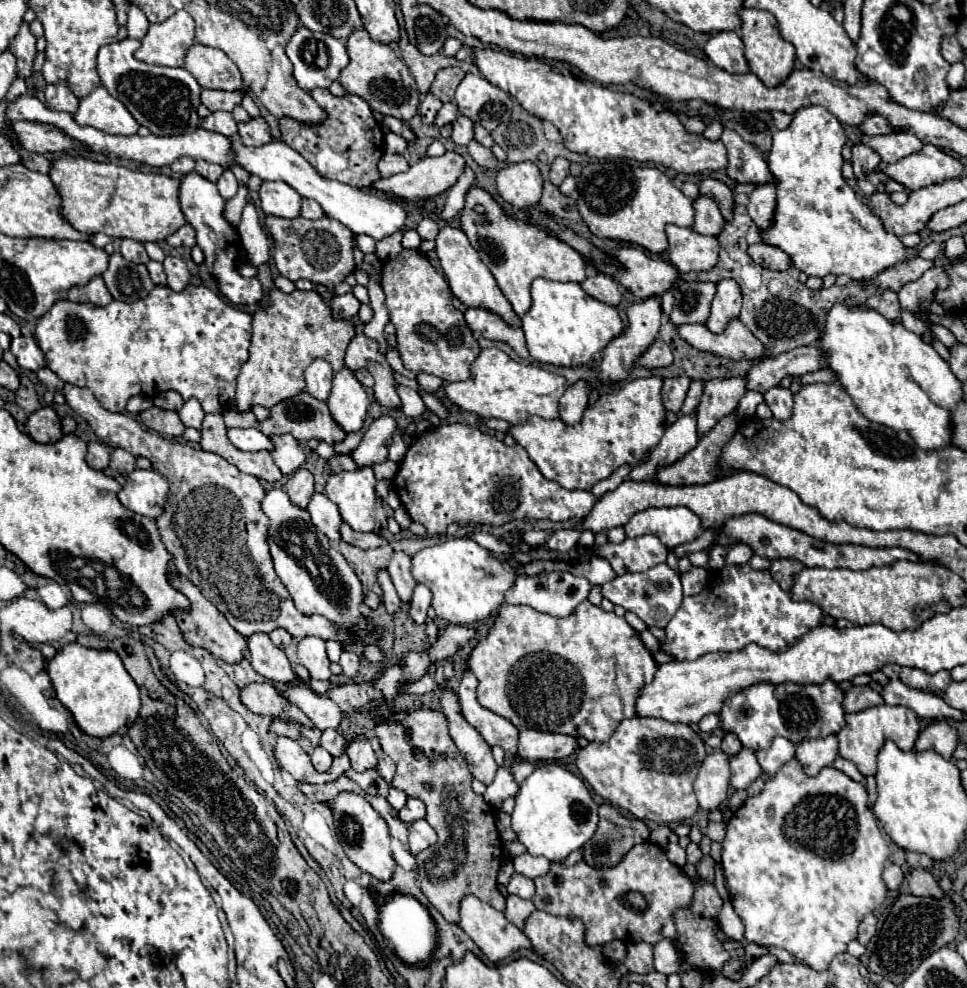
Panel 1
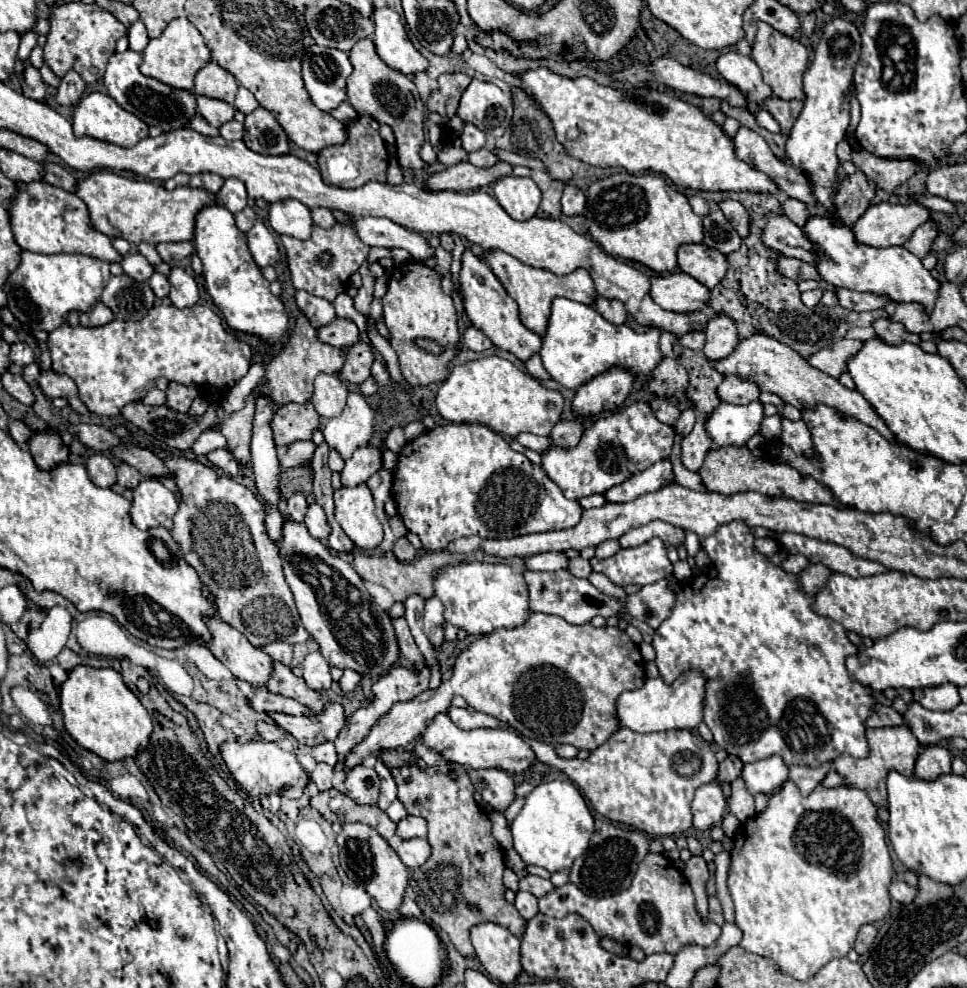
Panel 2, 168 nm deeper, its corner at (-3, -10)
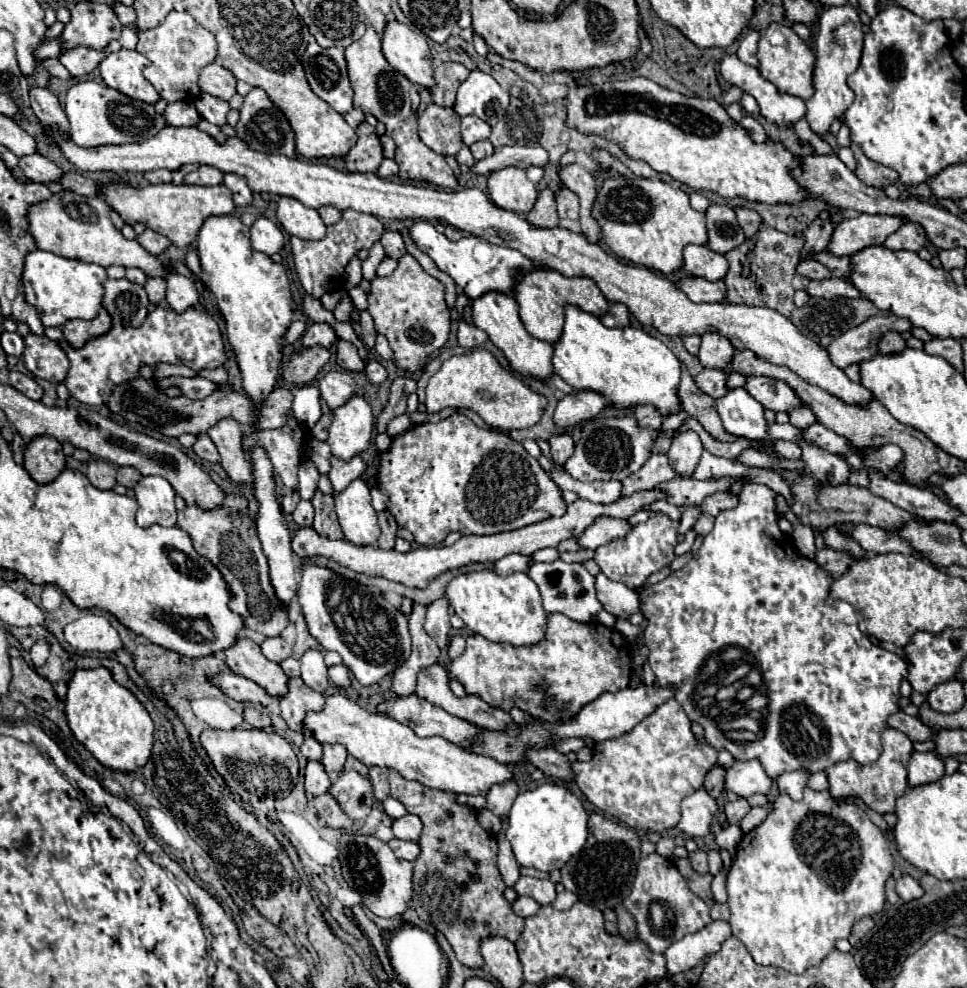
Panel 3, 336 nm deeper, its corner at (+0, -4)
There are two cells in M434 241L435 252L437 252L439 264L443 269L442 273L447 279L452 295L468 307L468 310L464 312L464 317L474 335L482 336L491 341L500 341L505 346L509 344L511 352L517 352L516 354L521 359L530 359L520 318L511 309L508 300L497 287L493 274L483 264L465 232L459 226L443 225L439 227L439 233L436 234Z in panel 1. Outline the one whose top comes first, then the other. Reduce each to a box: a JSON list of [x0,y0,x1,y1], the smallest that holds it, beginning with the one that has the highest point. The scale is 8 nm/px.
[[435,225,520,327],[464,307,530,359]]

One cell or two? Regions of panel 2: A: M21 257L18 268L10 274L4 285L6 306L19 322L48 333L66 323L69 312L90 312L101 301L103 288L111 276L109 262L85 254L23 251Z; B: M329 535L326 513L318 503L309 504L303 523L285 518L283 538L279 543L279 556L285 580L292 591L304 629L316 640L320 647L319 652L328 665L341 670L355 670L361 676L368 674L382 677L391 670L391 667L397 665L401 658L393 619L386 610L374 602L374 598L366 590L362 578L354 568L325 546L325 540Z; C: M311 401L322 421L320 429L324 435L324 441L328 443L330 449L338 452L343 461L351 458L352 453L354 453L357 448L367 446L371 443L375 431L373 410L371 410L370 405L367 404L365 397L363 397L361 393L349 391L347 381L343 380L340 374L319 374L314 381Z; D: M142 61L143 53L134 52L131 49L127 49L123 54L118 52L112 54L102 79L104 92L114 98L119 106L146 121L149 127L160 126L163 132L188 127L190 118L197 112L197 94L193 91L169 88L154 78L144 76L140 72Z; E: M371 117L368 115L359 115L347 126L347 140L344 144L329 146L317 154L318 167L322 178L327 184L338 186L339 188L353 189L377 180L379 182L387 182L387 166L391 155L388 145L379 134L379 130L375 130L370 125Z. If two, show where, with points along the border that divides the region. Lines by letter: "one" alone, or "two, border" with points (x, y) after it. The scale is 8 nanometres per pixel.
A: one
B: two, border (303, 522), (306, 530), (324, 543)
C: two, border (349, 391), (341, 411), (334, 417), (330, 417), (322, 422)
D: one
E: one

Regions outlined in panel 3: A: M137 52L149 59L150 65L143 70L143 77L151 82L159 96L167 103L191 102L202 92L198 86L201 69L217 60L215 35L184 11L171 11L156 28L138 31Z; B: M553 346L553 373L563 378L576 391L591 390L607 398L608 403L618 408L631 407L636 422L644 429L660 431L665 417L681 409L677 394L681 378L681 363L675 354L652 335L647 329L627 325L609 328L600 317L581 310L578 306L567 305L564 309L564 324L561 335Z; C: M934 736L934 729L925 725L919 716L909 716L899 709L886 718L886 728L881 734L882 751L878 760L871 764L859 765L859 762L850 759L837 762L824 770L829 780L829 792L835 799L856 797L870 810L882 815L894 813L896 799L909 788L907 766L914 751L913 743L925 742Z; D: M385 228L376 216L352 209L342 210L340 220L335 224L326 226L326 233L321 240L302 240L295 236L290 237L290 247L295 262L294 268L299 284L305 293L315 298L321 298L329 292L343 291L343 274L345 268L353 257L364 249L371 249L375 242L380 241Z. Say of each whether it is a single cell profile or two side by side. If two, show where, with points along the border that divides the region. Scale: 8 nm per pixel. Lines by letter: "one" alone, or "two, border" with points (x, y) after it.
A: one
B: two, border (632, 407), (638, 404), (652, 404), (665, 416)
C: two, border (886, 727), (890, 726), (902, 731), (914, 742)
D: one

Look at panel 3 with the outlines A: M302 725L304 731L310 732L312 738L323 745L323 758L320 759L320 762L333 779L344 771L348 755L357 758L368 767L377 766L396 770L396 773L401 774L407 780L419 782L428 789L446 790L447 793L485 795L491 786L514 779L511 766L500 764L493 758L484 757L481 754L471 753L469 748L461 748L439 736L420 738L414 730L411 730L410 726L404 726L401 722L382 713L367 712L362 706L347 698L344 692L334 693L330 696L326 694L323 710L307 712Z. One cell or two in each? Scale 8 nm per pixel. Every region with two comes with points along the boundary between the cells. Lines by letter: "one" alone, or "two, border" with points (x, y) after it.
A: two, border (322, 744), (325, 742), (338, 742), (348, 754)

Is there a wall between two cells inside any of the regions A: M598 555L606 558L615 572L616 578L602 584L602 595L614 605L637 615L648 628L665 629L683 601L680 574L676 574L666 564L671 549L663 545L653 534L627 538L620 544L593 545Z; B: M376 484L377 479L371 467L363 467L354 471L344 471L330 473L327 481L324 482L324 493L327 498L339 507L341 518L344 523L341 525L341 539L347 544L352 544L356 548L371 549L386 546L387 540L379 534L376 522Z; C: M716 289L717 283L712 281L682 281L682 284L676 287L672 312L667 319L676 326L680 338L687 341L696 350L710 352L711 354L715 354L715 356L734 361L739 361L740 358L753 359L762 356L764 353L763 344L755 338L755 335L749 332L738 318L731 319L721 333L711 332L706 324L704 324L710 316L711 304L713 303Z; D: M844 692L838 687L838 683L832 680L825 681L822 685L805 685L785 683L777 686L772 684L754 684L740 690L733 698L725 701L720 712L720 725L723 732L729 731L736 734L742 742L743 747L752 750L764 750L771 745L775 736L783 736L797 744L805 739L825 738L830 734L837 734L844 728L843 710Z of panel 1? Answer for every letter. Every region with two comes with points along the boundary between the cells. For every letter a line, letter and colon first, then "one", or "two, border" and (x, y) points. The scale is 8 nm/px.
A: two, border (665, 563), (656, 563), (642, 571), (616, 575)
B: two, border (344, 523), (346, 522), (357, 531), (377, 530)
C: two, border (703, 323), (682, 323), (676, 327)
D: one

